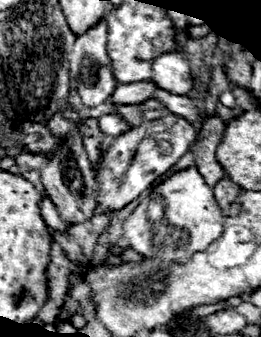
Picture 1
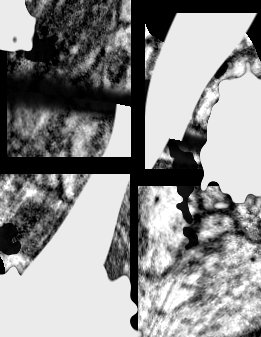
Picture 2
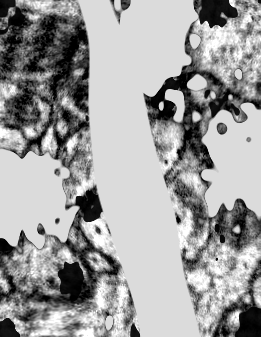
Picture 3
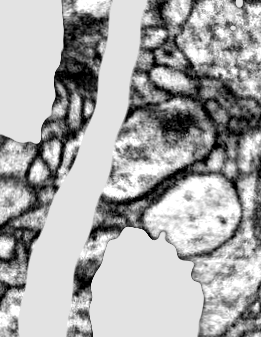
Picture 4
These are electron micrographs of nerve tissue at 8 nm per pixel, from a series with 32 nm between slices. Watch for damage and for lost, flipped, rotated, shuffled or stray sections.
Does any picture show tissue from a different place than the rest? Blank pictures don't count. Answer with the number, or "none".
none

